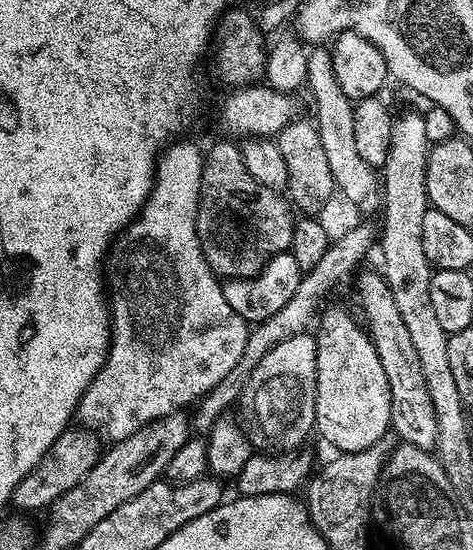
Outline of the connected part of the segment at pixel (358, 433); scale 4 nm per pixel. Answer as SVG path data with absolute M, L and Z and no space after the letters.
M334 306L331 310L321 311L317 319L316 337L316 396L312 399L314 404L314 424L317 433L322 433L326 442L335 446L335 451L351 454L360 452L364 448L372 448L381 438L387 437L391 429L390 388L388 376L384 376L384 364L380 364L380 356L374 347L369 333L364 329L363 323L358 322L346 310Z

